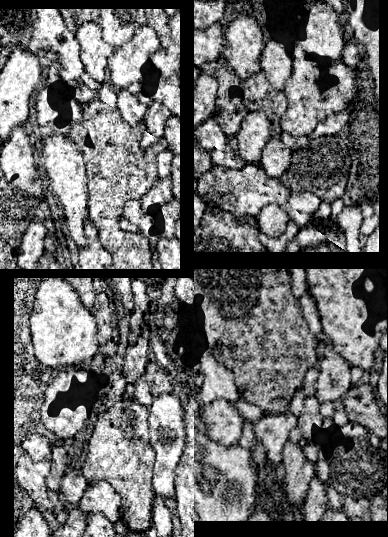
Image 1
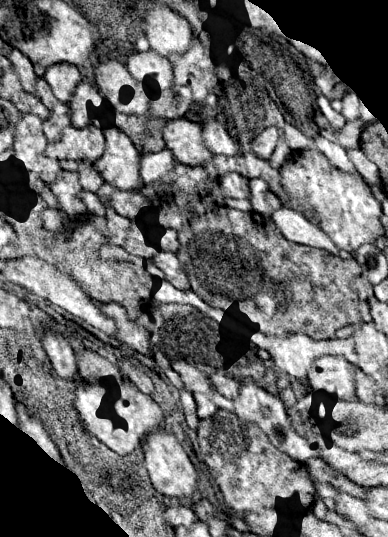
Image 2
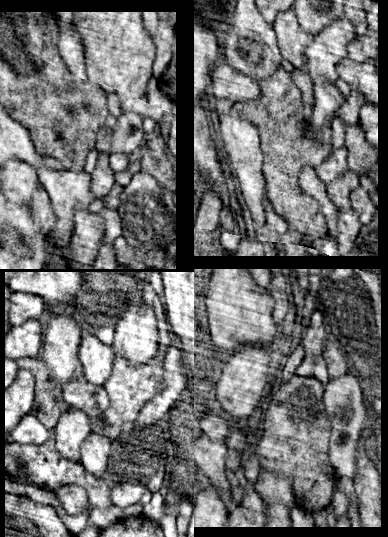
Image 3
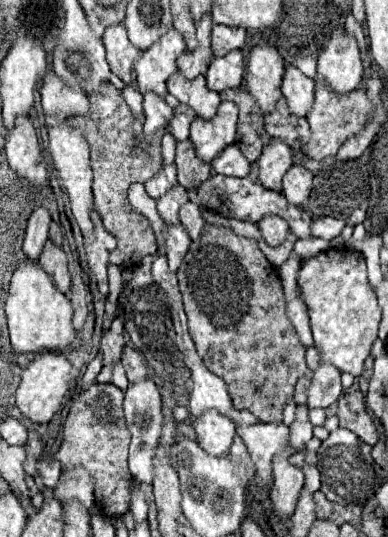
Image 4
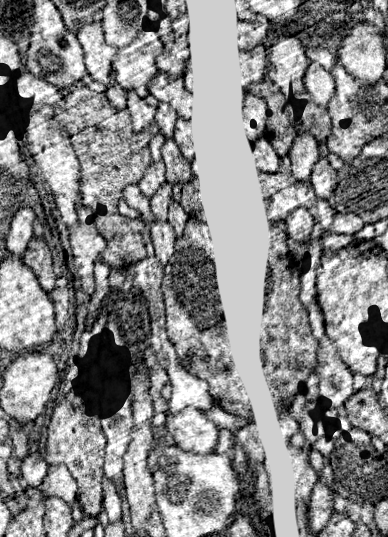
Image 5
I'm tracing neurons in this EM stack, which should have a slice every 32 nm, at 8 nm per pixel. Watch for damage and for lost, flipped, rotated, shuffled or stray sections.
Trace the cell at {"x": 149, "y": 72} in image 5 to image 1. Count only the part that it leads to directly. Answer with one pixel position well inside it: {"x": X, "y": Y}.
{"x": 131, "y": 61}

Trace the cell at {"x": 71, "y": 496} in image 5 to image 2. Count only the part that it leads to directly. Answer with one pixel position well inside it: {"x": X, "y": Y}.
{"x": 267, "y": 524}

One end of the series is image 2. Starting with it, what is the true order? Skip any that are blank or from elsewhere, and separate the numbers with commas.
2, 3, 4, 1, 5

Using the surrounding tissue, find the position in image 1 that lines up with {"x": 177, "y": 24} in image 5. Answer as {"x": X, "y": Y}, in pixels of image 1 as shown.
{"x": 174, "y": 21}

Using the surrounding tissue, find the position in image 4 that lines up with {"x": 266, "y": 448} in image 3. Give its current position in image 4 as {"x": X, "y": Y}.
{"x": 66, "y": 455}

